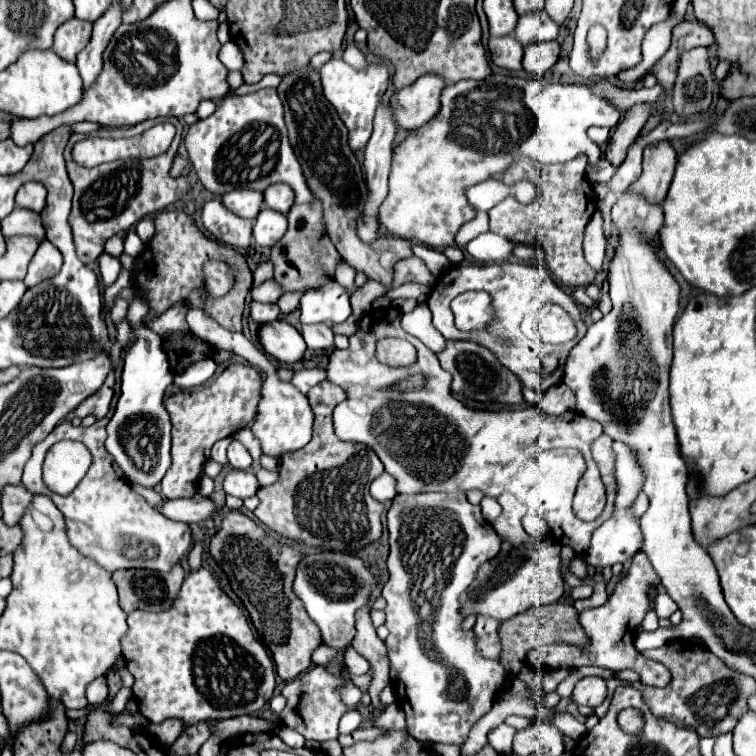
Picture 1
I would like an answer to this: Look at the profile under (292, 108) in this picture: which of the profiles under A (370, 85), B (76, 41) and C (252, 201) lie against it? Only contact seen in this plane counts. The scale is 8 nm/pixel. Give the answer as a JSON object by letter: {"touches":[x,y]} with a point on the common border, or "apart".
{"A":{"touches":[336,112]},"B":"apart","C":"apart"}

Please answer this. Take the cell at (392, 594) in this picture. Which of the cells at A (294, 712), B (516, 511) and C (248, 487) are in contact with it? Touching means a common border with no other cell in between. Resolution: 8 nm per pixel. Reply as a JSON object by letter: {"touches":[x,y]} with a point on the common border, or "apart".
{"A":"apart","B":{"touches":[496,532]},"C":"apart"}

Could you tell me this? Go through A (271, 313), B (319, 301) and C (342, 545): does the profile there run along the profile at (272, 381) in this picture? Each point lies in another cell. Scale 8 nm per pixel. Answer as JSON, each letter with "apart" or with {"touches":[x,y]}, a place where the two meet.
{"A":"apart","B":"apart","C":{"touches":[311,429]}}

